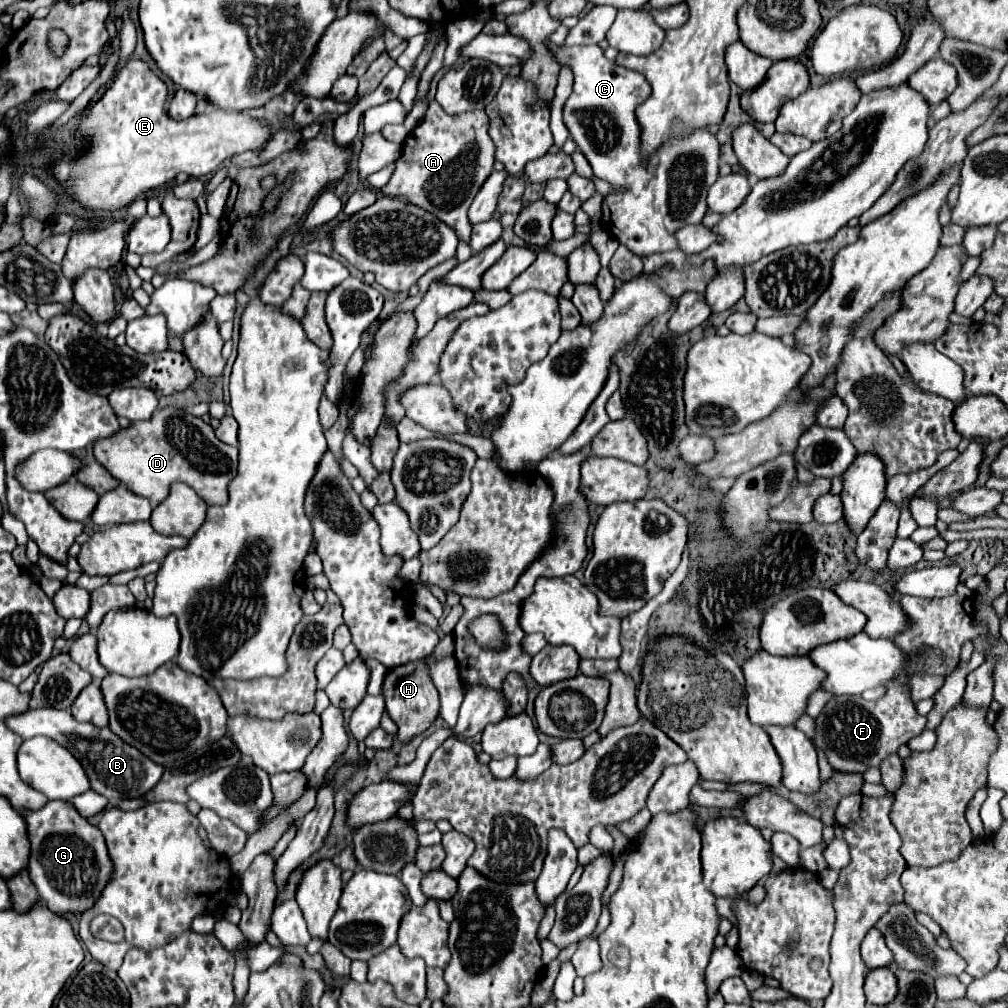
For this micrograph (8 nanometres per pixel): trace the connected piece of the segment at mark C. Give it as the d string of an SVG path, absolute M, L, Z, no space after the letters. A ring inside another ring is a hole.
M598 45L560 47L554 55L560 65L570 65L574 71L574 91L564 105L564 123L572 139L590 161L594 175L608 181L614 189L622 189L622 193L604 197L602 223L638 257L678 249L674 233L684 225L700 223L708 211L706 193L718 179L718 139L708 129L684 135L680 121L676 121L666 147L644 157L636 107L652 91L646 77L608 61Z

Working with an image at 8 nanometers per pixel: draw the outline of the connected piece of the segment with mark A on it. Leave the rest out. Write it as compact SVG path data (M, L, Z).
M430 101L424 119L406 137L402 145L402 155L396 159L396 171L390 183L382 189L382 193L386 197L402 197L412 205L430 211L440 221L456 229L458 239L468 243L472 229L472 225L468 223L468 207L476 197L476 191L482 187L484 179L492 173L492 169L494 169L494 143L488 135L488 115L480 109L466 111L460 115L448 115L436 101Z

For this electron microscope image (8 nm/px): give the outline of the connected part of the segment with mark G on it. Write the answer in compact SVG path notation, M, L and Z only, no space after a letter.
M48 801L38 811L24 811L22 813L28 823L28 835L32 843L30 853L30 865L28 873L32 883L38 887L38 893L46 907L52 913L84 913L96 905L96 899L100 899L104 887L112 879L112 859L108 859L108 849L104 843L104 837L98 827L90 825L70 803L66 801Z

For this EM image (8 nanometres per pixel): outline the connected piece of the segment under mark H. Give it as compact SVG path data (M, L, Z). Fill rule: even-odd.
M446 635L438 645L436 651L432 655L428 655L428 659L420 659L420 663L406 663L404 667L394 667L392 671L386 673L384 685L382 685L382 695L386 701L386 711L390 713L390 717L396 721L398 725L398 737L400 741L408 741L414 735L424 733L438 717L438 691L432 683L430 677L430 667L428 661L440 661L444 657L452 657L454 655L454 637Z

